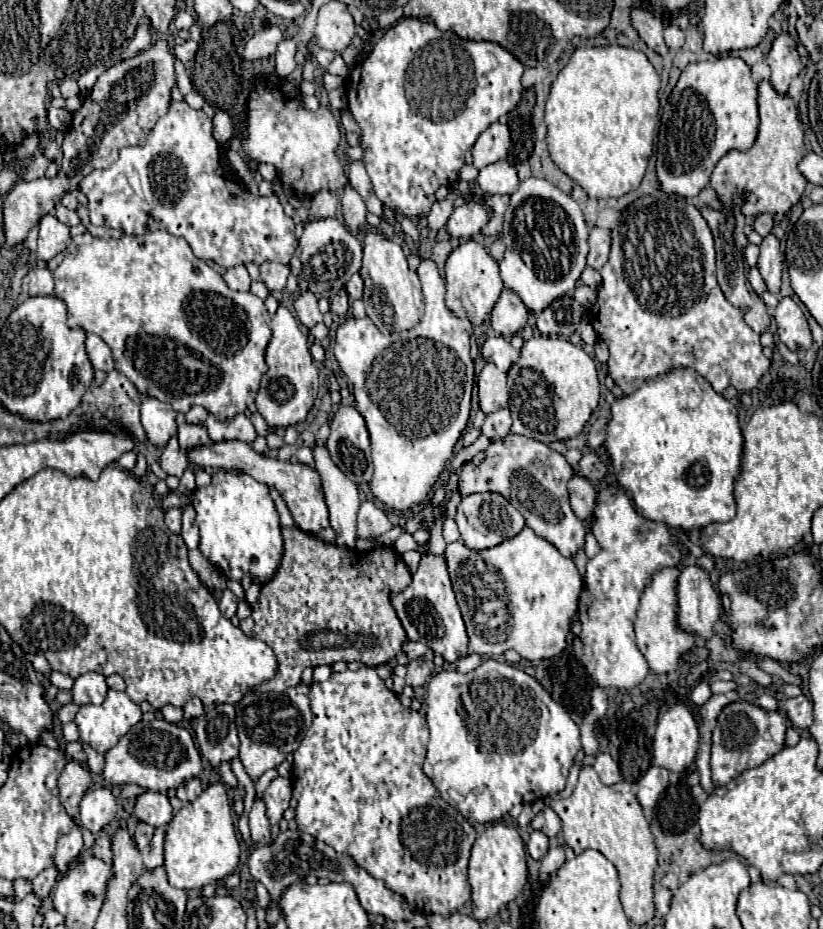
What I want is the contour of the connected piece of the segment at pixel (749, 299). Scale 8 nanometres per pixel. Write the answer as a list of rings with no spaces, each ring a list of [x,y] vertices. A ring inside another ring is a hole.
[[[703,206],[701,208],[701,216],[707,220],[711,232],[713,232],[713,238],[715,238],[715,250],[717,250],[717,280],[719,280],[719,286],[725,294],[725,298],[743,312],[745,316],[745,322],[757,332],[757,334],[763,334],[767,328],[769,328],[769,314],[767,314],[767,306],[763,304],[763,300],[758,296],[751,288],[747,280],[747,264],[745,264],[745,246],[749,244],[743,228],[737,228],[737,222],[731,214],[725,214],[721,210],[715,210],[715,208],[709,208],[709,206]]]

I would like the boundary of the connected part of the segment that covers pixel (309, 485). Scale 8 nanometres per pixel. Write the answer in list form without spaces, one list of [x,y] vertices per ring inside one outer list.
[[[223,440],[223,442],[211,442],[209,446],[195,446],[189,450],[183,450],[187,460],[191,464],[197,464],[201,468],[225,468],[225,470],[241,470],[247,472],[249,476],[253,476],[255,480],[267,484],[270,489],[275,489],[281,498],[285,500],[295,524],[311,534],[321,532],[323,528],[329,526],[329,514],[327,514],[327,506],[325,506],[325,498],[323,498],[323,490],[321,490],[321,480],[319,474],[309,468],[307,464],[301,462],[281,462],[275,458],[267,458],[259,452],[255,452],[249,444],[239,442],[239,440]]]

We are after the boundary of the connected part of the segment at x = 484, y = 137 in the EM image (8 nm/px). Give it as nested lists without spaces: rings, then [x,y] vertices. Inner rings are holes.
[[[495,122],[491,124],[481,136],[477,138],[473,146],[473,166],[477,170],[485,168],[487,164],[493,164],[501,158],[508,156],[512,146],[510,130],[507,124]]]

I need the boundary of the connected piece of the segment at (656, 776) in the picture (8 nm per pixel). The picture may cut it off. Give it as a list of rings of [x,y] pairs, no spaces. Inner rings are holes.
[[[651,766],[647,774],[637,782],[637,800],[643,806],[643,810],[651,810],[667,786],[669,786],[669,770],[661,766]]]

